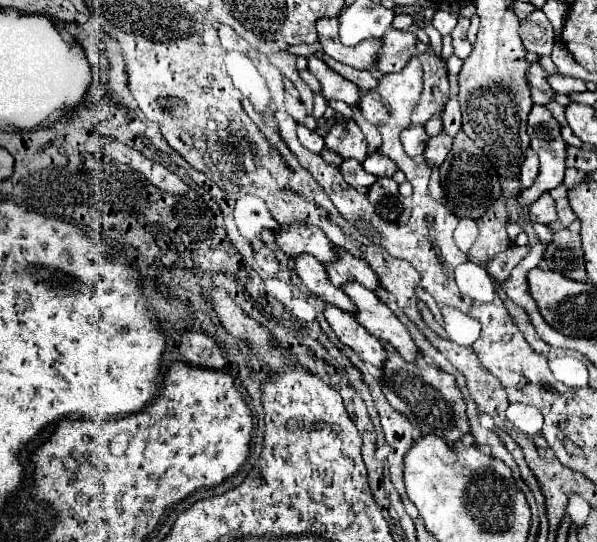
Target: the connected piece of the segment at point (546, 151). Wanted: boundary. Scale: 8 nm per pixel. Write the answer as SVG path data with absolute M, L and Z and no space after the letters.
M533 105L533 109L529 113L527 133L529 133L529 139L531 139L531 147L533 147L533 151L539 157L541 167L539 167L539 175L537 175L535 183L519 195L519 203L523 207L529 207L533 201L537 201L541 197L541 193L551 191L553 187L561 185L563 173L565 173L565 159L567 159L567 143L561 137L561 125L559 125L559 121L551 115L551 111L545 105Z

